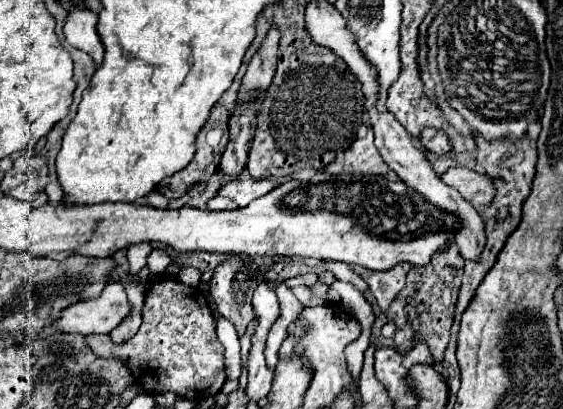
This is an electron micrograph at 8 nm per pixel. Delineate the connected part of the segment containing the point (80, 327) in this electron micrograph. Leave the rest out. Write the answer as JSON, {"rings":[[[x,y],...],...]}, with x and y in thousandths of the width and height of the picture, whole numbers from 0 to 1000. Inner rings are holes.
{"rings":[[[190,692],[176,726],[137,736],[108,760],[94,800],[112,814],[197,814],[229,765],[229,736],[215,692]]]}

